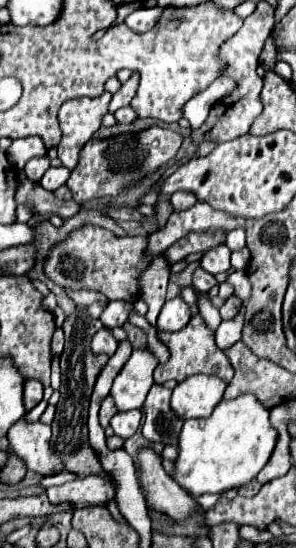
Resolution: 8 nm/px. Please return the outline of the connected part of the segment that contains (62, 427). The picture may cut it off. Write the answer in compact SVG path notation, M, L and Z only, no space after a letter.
M76 306L62 330L66 336L66 346L64 352L60 356L60 368L62 368L62 386L60 386L60 402L56 404L56 416L52 422L52 438L50 438L50 450L64 460L64 466L68 472L82 472L78 476L104 476L104 470L100 468L100 462L96 460L96 454L92 454L94 450L90 448L88 442L88 428L86 428L86 418L88 418L88 404L90 404L90 394L92 388L96 384L96 376L100 374L104 362L108 362L108 354L94 354L90 348L92 336L104 328L100 320L88 316L84 306Z

